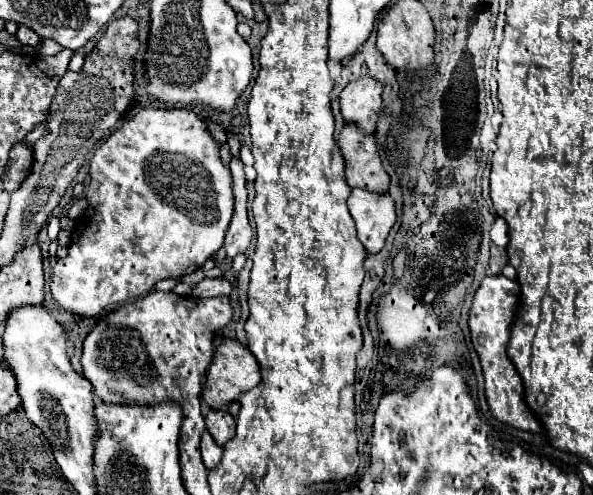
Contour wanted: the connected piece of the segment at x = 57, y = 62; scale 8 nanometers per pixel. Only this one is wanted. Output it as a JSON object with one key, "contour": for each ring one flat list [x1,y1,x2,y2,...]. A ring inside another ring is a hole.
{"contour":[[63,49,61,53,57,53,53,57,39,57,37,67,49,77,63,77,67,73,67,65,69,65,71,55,73,55,73,51]]}

